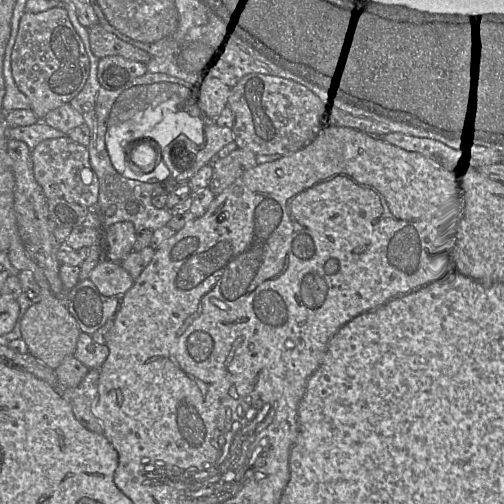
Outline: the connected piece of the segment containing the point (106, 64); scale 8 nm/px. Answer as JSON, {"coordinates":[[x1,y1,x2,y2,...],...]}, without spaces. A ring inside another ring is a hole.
{"coordinates":[[121,56,99,59,97,79,106,90,117,90,147,72,146,65]]}

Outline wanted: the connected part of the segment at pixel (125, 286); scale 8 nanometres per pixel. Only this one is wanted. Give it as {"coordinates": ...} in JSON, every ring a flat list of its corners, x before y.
{"coordinates":[[110,260,99,262,90,272,88,279,106,297,122,297,134,283,120,263]]}

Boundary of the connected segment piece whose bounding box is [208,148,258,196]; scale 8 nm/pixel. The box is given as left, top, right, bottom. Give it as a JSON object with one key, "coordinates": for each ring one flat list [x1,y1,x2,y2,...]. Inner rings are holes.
{"coordinates":[[237,148,227,157,212,163,213,175,208,188,216,196,240,178,246,171,257,165,254,152]]}

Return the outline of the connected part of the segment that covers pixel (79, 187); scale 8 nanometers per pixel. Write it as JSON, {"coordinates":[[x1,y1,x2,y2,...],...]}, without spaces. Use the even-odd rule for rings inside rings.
{"coordinates":[[67,136,47,139,31,150,33,174,46,199,61,198,88,209,94,209,98,201,98,179,90,167,89,153]]}

